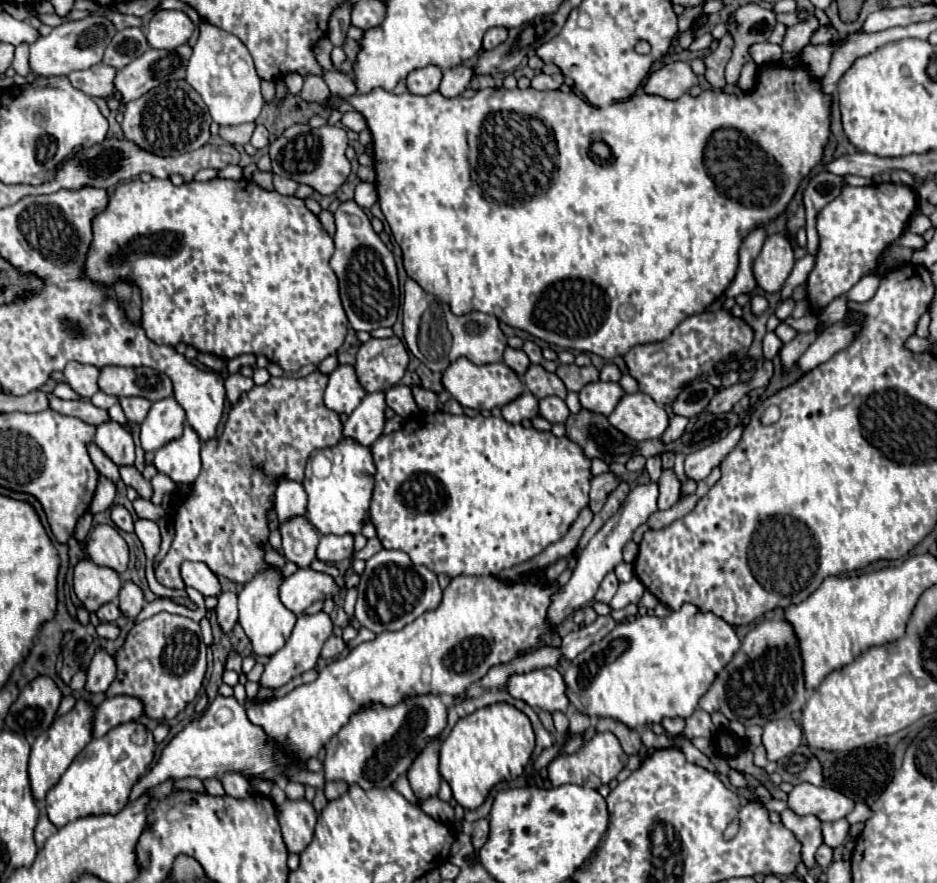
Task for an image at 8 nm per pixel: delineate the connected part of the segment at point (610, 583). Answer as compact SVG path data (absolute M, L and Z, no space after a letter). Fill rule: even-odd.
M607 573L605 579L601 581L597 593L595 593L595 601L599 601L599 603L609 603L611 597L617 593L617 587L619 587L619 581L617 581L615 573Z

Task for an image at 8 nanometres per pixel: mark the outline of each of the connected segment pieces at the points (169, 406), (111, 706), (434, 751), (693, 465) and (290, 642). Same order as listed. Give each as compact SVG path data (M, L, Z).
M173 397L159 399L151 405L143 425L139 425L139 441L143 451L155 453L163 443L177 439L183 433L185 411Z
M127 695L105 699L101 705L97 705L93 715L93 737L103 737L111 727L127 721L137 721L141 715L143 705L139 699L131 699Z
M429 737L423 751L415 757L407 771L409 785L417 799L427 799L439 791L439 737Z
M737 425L727 437L711 443L709 447L701 449L701 451L695 451L691 455L687 455L685 459L685 473L687 477L695 479L695 481L701 481L705 479L713 467L719 467L721 461L733 451L733 447L739 443L741 435L743 435L743 425Z
M319 611L319 613L313 613L313 615L305 615L305 613L299 615L297 623L293 627L293 633L287 639L285 647L279 649L275 655L269 657L269 663L265 665L265 669L261 673L259 685L265 687L265 689L279 689L279 687L287 685L293 677L303 675L305 671L313 669L315 663L317 663L317 659L319 659L321 647L331 637L331 633L333 633L333 623L331 623L331 619L329 619L327 613Z

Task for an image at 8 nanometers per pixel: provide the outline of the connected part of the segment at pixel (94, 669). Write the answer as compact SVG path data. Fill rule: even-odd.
M97 651L87 667L87 683L85 689L89 693L103 693L115 679L115 659L105 651Z

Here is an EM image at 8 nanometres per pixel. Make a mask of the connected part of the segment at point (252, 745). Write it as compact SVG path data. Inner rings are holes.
M217 695L213 703L205 709L203 717L193 719L179 731L161 751L159 761L143 775L137 779L129 795L129 801L135 801L141 797L147 789L153 789L167 779L185 779L185 777L197 777L197 779L211 779L211 777L221 777L227 771L235 771L243 775L257 775L257 777L267 777L273 783L279 779L287 777L285 771L291 763L291 757L277 749L271 741L267 741L267 735L261 727L255 727L247 715L245 707L241 707L235 697L223 697Z

